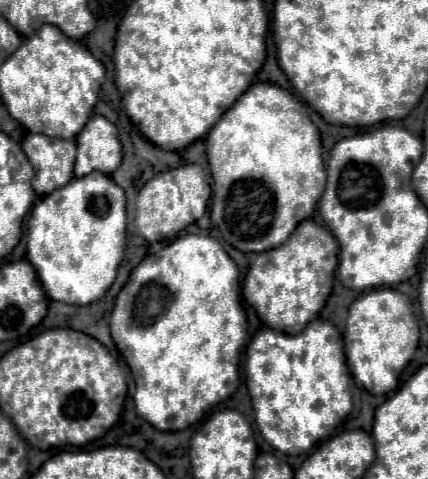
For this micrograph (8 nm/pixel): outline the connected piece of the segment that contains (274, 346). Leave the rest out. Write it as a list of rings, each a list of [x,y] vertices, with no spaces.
[[[312,320],[300,334],[286,334],[272,328],[258,330],[246,348],[246,386],[262,438],[272,448],[288,456],[308,452],[316,442],[322,442],[334,434],[334,430],[352,410],[350,372],[346,366],[342,334],[326,320]]]

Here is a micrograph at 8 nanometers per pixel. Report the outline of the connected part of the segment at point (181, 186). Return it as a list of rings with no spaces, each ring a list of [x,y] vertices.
[[[184,164],[154,176],[138,194],[136,202],[136,230],[148,243],[158,240],[172,240],[180,230],[196,222],[208,210],[210,186],[206,180],[206,170],[200,164]]]

